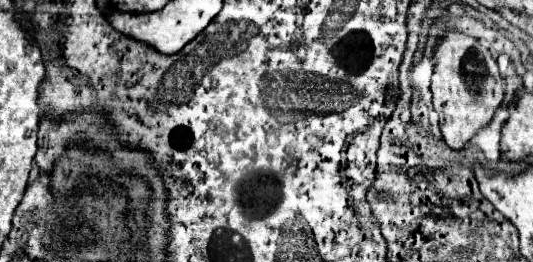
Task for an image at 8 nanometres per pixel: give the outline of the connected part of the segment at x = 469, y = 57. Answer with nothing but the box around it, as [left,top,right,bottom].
[432,31,504,149]

